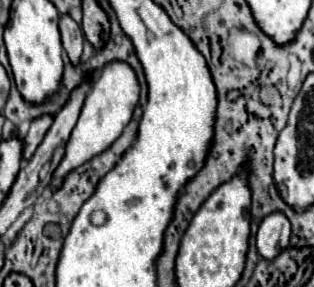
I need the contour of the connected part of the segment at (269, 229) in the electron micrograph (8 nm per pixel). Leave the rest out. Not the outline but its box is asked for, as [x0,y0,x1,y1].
[256,211,292,259]

